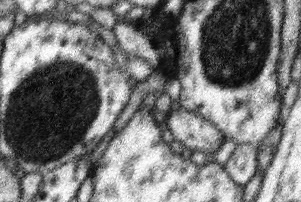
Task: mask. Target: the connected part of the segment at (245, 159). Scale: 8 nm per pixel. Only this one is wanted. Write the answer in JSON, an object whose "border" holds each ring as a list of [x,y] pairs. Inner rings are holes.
{"border":[[[238,143],[232,156],[223,169],[240,186],[246,186],[257,171],[257,146],[254,144]]]}

